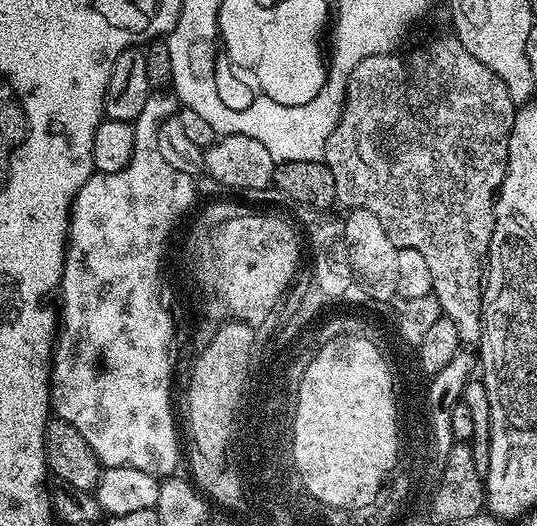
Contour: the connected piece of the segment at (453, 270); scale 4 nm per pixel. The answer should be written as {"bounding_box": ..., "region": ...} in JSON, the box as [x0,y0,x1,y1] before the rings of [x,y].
{"bounding_box":[324,34,516,346],"region":[[[447,34],[439,40],[431,42],[427,48],[418,48],[410,52],[401,60],[395,54],[369,56],[352,70],[346,87],[346,100],[342,104],[342,116],[326,139],[326,155],[324,163],[328,170],[332,170],[332,178],[336,178],[337,203],[343,204],[346,210],[363,208],[376,214],[380,218],[380,226],[384,226],[384,234],[392,238],[392,242],[399,248],[417,250],[424,262],[428,262],[428,270],[432,270],[434,286],[432,295],[438,299],[442,307],[442,315],[446,316],[456,325],[456,334],[460,334],[463,345],[478,346],[482,343],[482,286],[484,283],[484,269],[486,255],[492,242],[494,229],[494,201],[498,190],[502,186],[502,179],[508,166],[508,138],[512,134],[516,101],[512,94],[508,94],[508,86],[484,62],[468,54],[466,47],[453,35]]]}

